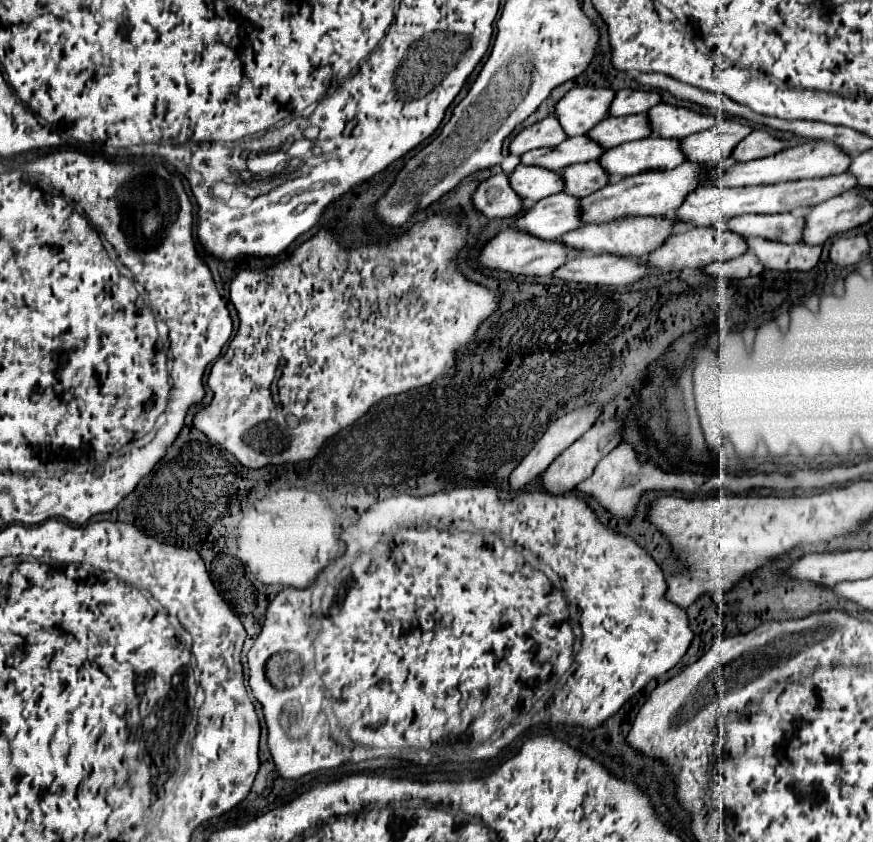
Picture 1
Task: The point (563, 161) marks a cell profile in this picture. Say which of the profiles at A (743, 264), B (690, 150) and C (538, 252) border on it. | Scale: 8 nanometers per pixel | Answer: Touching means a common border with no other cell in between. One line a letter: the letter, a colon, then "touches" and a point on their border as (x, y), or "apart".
A: apart
B: apart
C: apart

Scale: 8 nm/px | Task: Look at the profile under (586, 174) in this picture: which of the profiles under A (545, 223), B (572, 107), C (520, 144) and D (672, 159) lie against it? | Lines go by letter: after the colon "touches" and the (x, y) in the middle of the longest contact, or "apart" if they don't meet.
A: touches (572, 194)
B: apart
C: apart
D: touches (603, 166)

